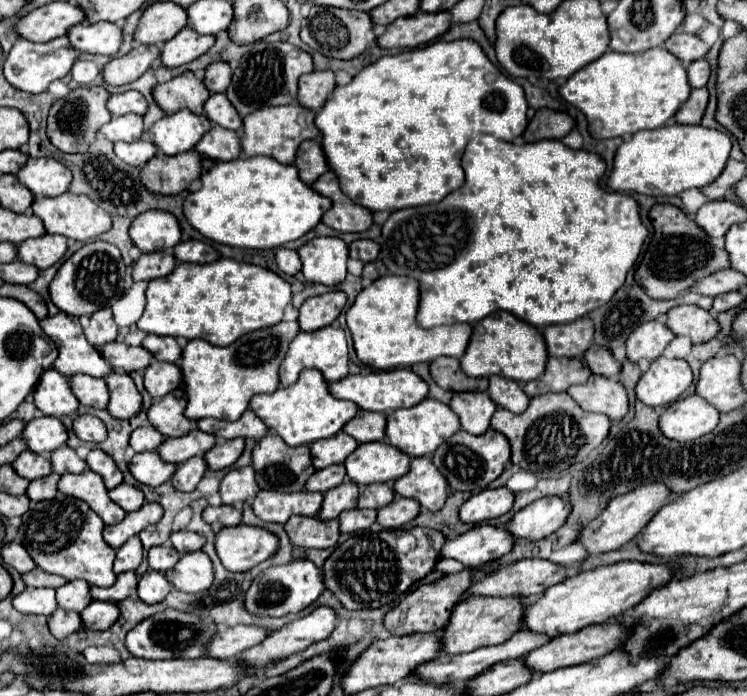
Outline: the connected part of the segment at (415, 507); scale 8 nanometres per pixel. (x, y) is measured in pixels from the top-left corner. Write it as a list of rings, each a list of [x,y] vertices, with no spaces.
[[[396,496],[392,500],[392,504],[384,506],[378,510],[378,516],[376,516],[376,522],[382,526],[382,528],[390,528],[390,530],[396,530],[400,528],[402,524],[414,520],[420,512],[420,504],[416,504],[416,500],[404,500],[400,496]]]

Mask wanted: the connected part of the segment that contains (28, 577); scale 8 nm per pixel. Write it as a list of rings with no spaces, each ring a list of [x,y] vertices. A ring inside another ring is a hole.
[[[34,568],[32,572],[24,574],[24,576],[22,576],[22,580],[24,580],[24,584],[26,584],[26,586],[32,586],[32,588],[34,588],[34,586],[50,586],[50,588],[58,588],[60,584],[64,584],[64,582],[66,582],[62,576],[48,574],[48,572],[40,570],[40,568]]]

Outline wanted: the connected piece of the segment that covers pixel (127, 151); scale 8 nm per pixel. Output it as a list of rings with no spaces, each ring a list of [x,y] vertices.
[[[136,140],[136,142],[116,142],[114,144],[116,156],[130,164],[130,166],[142,166],[146,164],[152,156],[156,156],[156,146],[150,140]]]

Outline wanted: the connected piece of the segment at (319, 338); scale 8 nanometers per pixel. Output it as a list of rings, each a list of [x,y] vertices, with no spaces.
[[[326,326],[316,332],[298,332],[296,340],[290,342],[288,354],[284,358],[284,364],[280,366],[280,384],[290,386],[298,380],[298,374],[304,368],[316,368],[322,372],[326,382],[338,382],[344,376],[348,376],[348,346],[346,336],[340,326]]]

